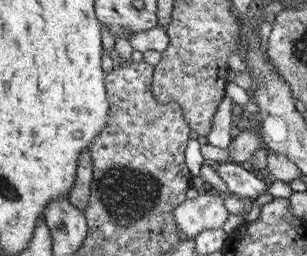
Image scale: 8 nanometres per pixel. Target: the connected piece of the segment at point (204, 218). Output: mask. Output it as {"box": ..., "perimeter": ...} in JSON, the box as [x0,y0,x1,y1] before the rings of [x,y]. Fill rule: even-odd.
{"box":[174,192,230,238],"perimeter":[[[210,192],[206,196],[196,196],[194,200],[184,198],[184,202],[174,210],[174,220],[180,232],[188,238],[196,238],[206,230],[220,230],[230,212],[224,208],[224,196]]]}

